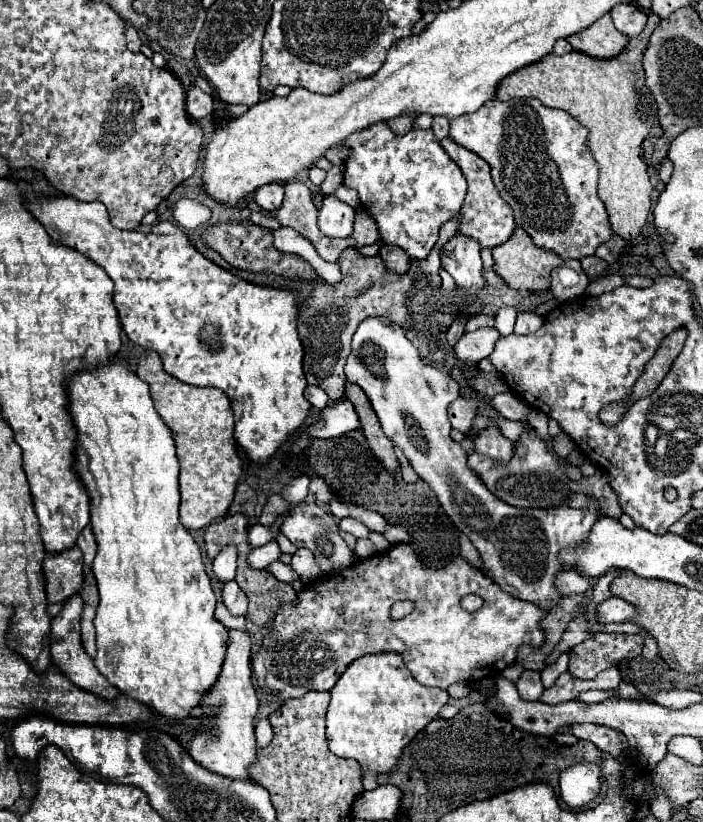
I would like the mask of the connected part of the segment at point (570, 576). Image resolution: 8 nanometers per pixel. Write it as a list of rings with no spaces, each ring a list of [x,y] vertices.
[[[568,571],[568,573],[560,573],[560,575],[558,575],[558,587],[556,587],[556,591],[558,591],[562,597],[584,593],[584,591],[588,591],[588,587],[590,587],[588,579],[586,579],[584,575],[580,575],[580,573]]]

